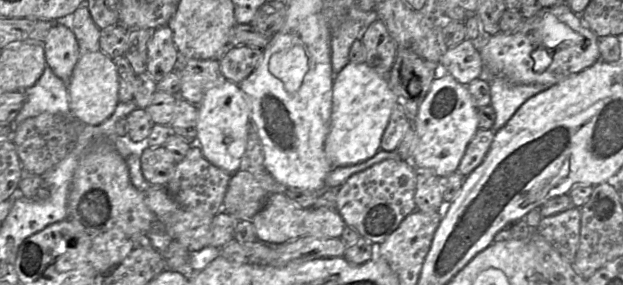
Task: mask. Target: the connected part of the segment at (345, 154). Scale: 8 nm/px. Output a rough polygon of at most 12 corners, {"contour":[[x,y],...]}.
{"contour":[[365,62],[335,77],[325,153],[373,157],[399,97]]}

